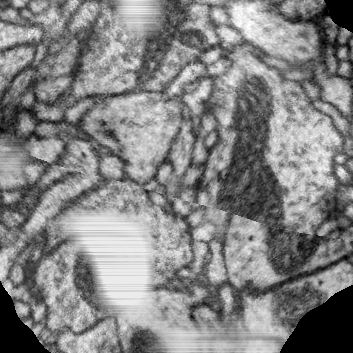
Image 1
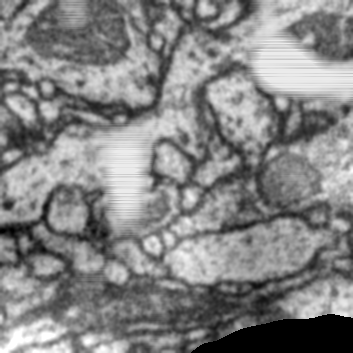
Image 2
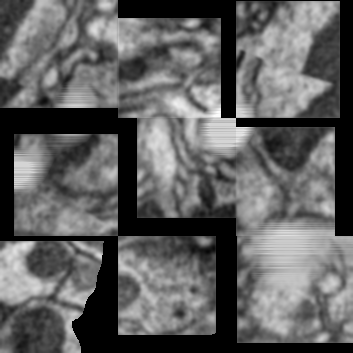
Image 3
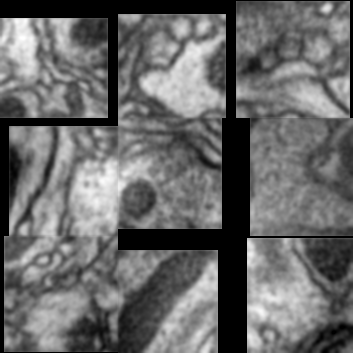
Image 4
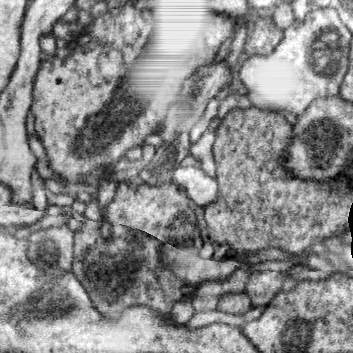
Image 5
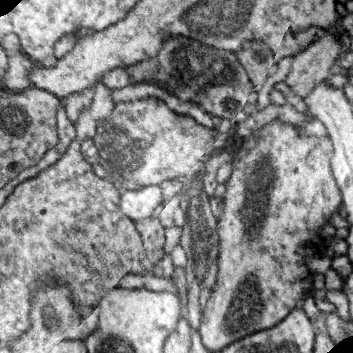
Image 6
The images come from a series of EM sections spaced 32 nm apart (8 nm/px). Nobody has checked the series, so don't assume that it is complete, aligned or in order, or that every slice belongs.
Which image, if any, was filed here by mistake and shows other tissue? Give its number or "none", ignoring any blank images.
2

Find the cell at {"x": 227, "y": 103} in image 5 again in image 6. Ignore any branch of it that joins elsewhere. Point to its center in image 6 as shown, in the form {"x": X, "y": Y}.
{"x": 163, "y": 267}

